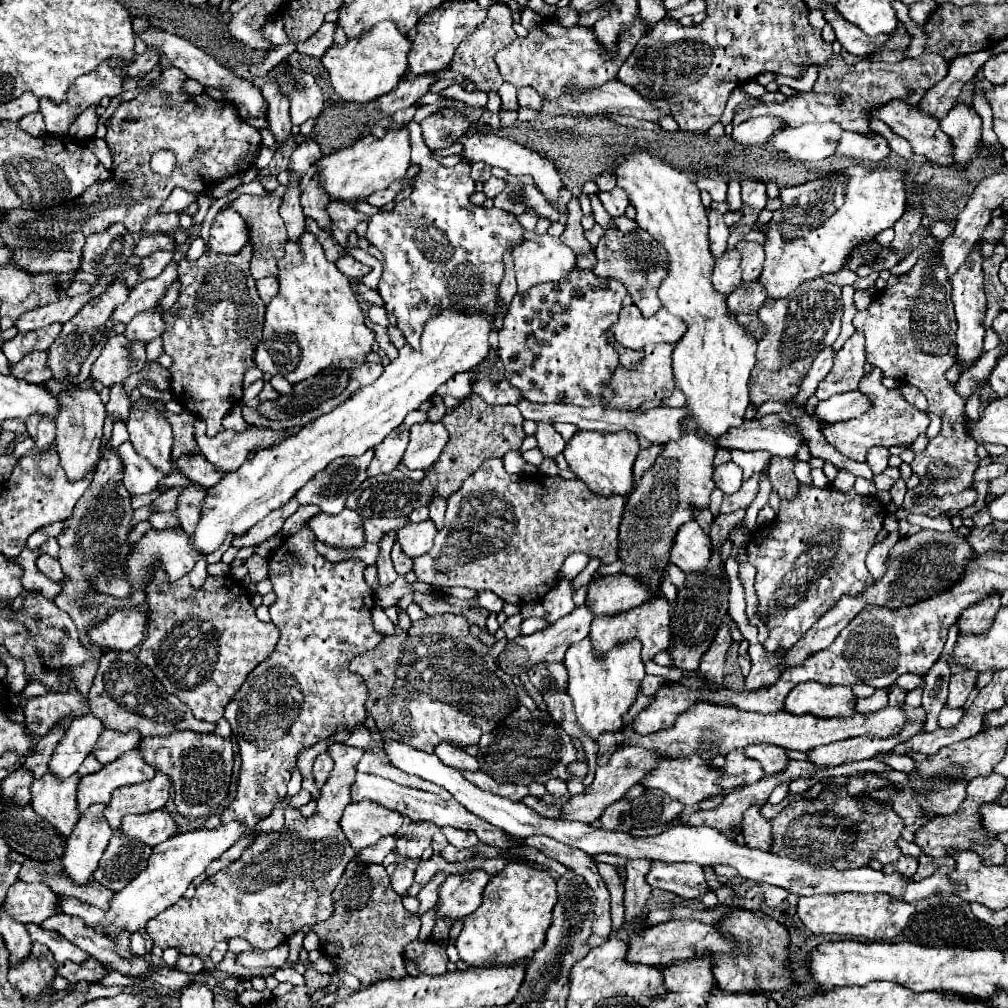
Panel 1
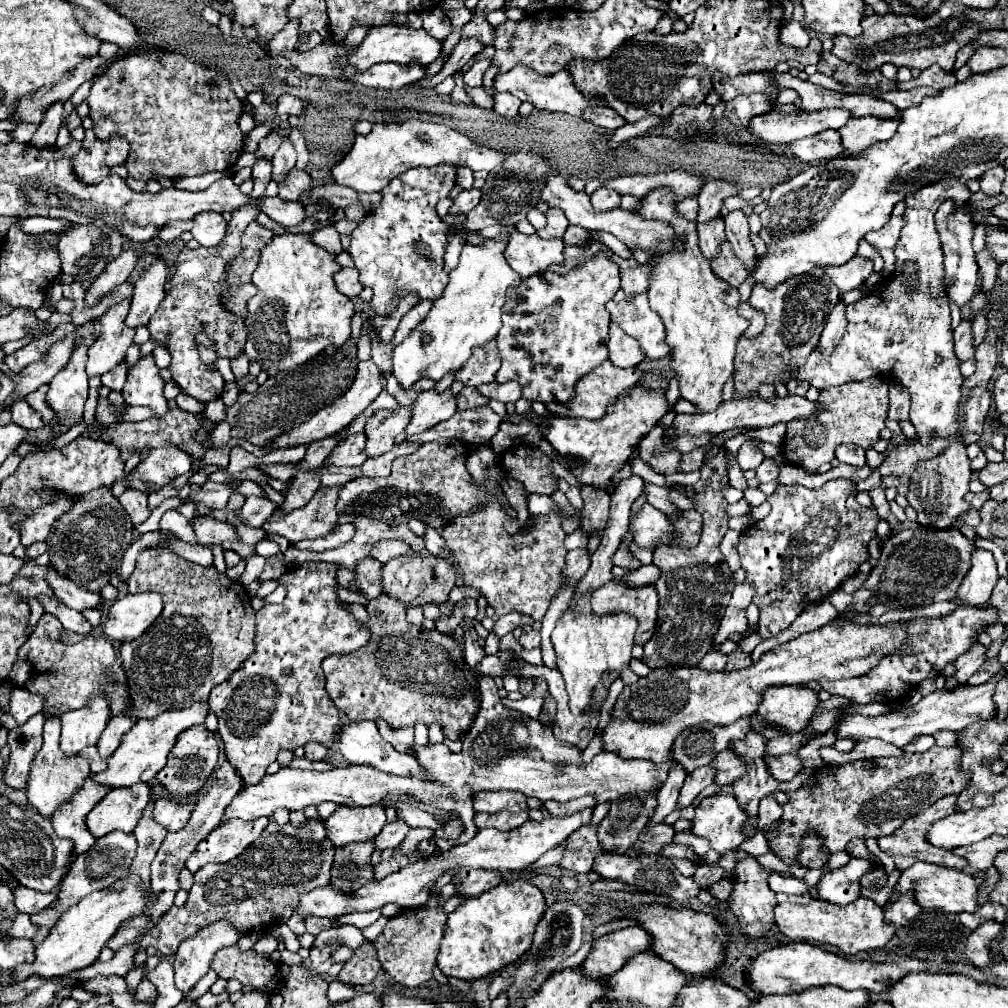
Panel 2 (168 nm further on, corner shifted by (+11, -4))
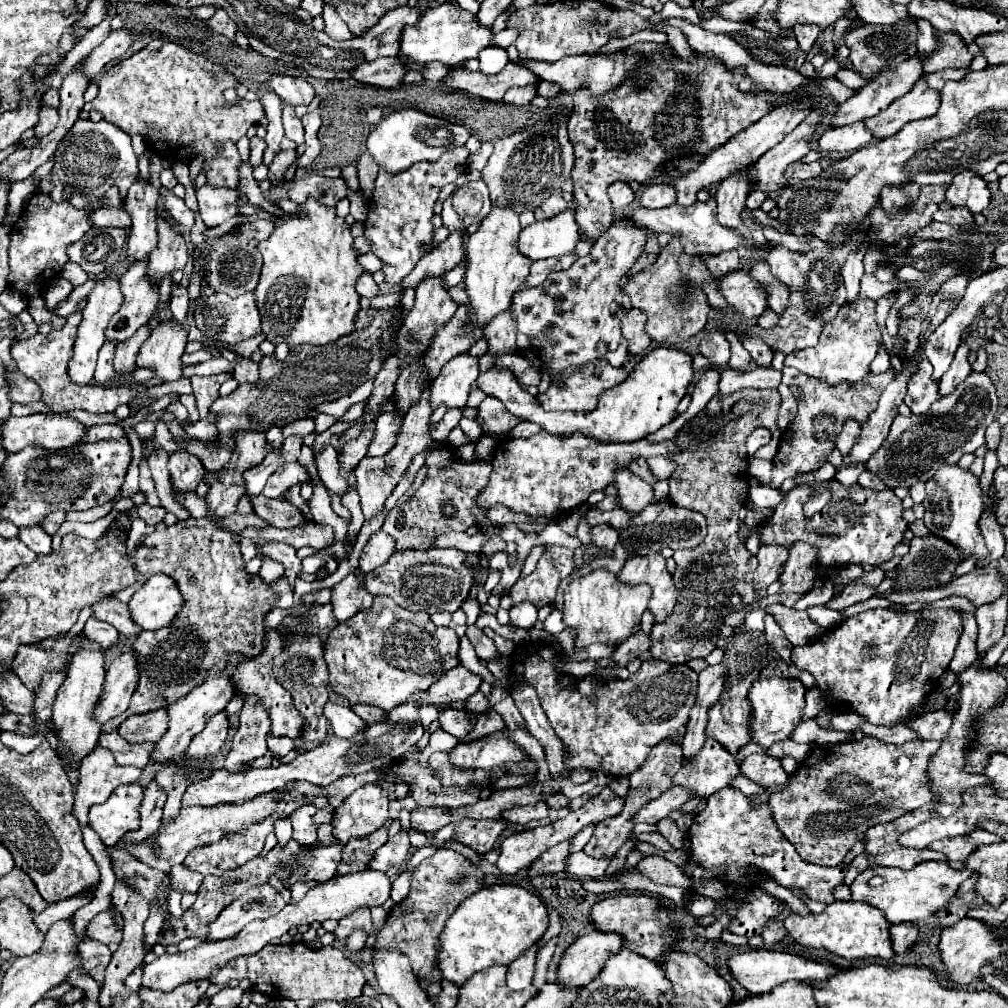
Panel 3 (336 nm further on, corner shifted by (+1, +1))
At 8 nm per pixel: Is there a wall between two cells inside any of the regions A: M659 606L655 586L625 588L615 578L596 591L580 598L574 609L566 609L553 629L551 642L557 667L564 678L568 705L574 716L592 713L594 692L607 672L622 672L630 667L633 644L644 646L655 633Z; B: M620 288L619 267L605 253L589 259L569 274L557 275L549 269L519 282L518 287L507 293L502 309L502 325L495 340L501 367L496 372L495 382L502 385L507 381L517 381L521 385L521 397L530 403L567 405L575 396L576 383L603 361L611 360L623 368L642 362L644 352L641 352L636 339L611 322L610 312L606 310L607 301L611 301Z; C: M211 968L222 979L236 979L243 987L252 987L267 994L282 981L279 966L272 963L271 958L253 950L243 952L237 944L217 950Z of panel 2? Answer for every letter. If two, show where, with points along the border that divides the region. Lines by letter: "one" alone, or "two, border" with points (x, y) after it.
A: two, border (591, 592), (590, 609), (594, 614), (626, 613), (635, 619), (633, 643)
B: two, border (610, 321), (606, 343), (609, 359)
C: one

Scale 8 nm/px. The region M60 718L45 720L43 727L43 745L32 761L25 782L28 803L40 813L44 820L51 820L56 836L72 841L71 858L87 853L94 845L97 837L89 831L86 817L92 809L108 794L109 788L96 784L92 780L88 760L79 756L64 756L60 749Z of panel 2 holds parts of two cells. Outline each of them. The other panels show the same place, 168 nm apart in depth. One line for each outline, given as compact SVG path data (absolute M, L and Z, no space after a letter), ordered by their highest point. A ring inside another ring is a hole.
M60 718L45 720L43 727L43 745L32 761L28 777L25 782L25 792L28 803L40 813L44 820L52 820L56 812L69 804L84 782L91 776L88 760L79 756L64 756L60 749L61 722Z
M92 775L89 776L83 788L72 797L71 802L64 804L51 820L56 836L72 841L72 859L87 853L94 845L97 837L89 831L86 817L108 791L109 788L96 784L92 780Z

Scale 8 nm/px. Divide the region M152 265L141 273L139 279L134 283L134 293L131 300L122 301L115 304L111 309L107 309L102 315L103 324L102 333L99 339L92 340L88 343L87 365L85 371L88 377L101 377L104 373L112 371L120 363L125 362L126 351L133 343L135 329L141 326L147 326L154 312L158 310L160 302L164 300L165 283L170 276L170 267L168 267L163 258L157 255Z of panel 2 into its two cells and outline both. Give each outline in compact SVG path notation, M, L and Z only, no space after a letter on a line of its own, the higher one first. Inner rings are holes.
M159 255L153 262L134 283L129 313L125 317L125 325L134 330L148 325L154 312L158 310L160 302L166 296L164 285L170 276L170 267Z
M129 300L115 304L102 315L102 333L99 339L88 343L87 365L88 377L101 377L125 362L126 351L133 343L135 330L125 325L129 313Z

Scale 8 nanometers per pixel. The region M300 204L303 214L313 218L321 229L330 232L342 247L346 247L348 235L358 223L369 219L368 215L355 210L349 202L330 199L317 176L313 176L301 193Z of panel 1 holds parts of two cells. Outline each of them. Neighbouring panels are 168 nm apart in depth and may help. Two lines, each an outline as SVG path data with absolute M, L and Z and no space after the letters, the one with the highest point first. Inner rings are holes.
M313 176L301 193L300 204L303 214L313 218L319 227L327 232L330 232L330 217L326 213L326 205L329 201L332 199L325 192L321 180Z
M332 200L326 205L326 213L330 217L330 234L335 241L346 247L348 235L352 233L361 220L368 221L368 215L363 215L353 208L349 202Z

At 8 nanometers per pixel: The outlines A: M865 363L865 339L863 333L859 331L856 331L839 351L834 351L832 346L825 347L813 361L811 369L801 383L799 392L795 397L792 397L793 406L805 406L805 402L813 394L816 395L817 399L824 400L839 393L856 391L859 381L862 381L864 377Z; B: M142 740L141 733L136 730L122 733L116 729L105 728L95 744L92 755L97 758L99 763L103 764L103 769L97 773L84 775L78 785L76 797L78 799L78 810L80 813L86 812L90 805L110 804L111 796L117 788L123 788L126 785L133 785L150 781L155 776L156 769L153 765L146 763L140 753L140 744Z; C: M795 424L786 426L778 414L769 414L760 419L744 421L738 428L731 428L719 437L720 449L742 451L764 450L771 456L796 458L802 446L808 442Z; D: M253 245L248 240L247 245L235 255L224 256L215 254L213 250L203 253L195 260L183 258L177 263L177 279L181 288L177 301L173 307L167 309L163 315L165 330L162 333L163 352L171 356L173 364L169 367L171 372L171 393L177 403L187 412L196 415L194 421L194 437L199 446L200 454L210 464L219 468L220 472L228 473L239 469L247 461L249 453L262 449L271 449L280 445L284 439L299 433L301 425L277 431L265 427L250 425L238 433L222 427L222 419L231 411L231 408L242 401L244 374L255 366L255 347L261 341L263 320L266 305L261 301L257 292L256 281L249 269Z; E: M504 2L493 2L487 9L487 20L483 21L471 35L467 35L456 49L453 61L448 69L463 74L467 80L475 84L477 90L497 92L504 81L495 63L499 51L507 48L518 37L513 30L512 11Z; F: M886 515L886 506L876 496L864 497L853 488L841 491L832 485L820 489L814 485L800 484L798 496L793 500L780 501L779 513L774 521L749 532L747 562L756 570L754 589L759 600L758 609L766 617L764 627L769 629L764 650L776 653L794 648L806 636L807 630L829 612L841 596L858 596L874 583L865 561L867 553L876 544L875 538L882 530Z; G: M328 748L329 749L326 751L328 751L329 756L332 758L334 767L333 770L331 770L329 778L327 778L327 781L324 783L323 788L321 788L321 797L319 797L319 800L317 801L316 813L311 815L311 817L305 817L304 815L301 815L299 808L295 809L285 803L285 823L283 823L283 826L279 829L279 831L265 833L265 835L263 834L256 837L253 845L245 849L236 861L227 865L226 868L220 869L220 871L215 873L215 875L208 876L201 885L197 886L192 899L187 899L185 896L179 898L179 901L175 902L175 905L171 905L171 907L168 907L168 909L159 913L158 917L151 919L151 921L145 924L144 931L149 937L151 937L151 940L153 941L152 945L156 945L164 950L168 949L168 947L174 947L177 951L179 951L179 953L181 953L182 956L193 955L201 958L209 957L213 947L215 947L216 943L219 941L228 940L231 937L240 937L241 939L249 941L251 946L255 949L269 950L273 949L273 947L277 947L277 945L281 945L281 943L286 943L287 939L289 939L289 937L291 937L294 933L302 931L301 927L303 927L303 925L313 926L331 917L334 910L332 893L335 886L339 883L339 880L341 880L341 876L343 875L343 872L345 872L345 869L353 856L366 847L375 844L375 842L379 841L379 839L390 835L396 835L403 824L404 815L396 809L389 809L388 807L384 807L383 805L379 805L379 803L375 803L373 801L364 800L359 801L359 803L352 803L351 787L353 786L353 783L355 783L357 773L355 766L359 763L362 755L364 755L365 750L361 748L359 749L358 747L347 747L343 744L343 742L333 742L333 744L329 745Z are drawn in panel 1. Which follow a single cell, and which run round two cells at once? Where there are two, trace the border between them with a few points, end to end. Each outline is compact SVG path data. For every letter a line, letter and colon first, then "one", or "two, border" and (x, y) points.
A: two, border (836, 351), (833, 363), (825, 376), (816, 385), (815, 393)
B: two, border (137, 746), (120, 755), (103, 765)
C: one
D: two, border (196, 418), (198, 417), (203, 421), (205, 431), (209, 436), (213, 436), (223, 428)
E: one
F: one
G: two, border (351, 803), (342, 811), (338, 824), (348, 843), (357, 852)

